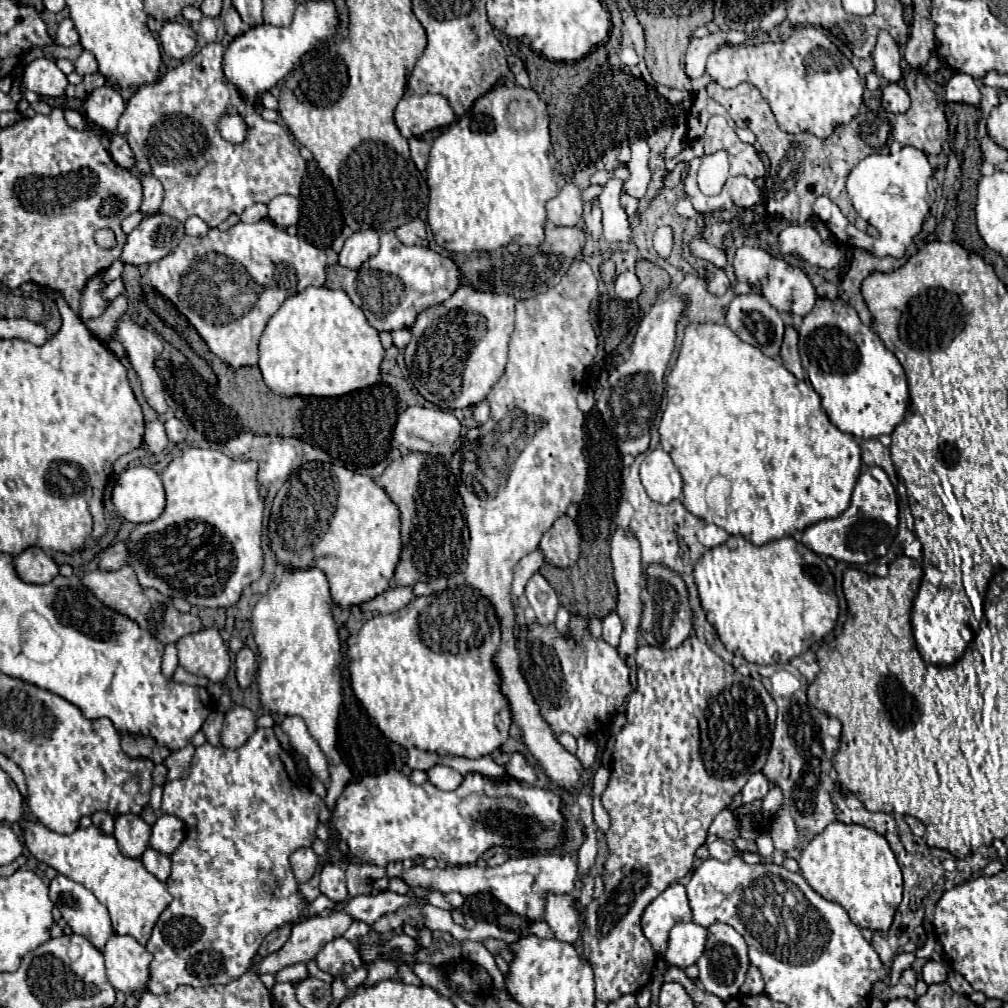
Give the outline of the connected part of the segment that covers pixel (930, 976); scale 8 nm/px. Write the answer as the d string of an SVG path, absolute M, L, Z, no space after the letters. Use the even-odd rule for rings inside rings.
M928 961L922 967L922 979L928 985L932 985L932 983L944 983L950 973L952 973L952 969L950 969L950 965L946 961Z

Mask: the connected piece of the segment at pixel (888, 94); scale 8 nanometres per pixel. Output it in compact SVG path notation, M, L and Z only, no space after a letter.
M888 83L888 87L882 89L882 105L890 113L906 113L910 107L910 97L900 83Z

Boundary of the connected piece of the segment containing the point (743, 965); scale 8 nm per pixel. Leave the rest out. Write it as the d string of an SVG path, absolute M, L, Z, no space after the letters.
M720 921L716 925L710 925L706 949L696 963L700 969L700 983L704 985L704 989L712 995L718 995L722 1001L730 1001L730 997L736 997L740 985L744 983L748 965L750 965L746 951L748 951L746 941L740 933L736 933L736 929L720 923Z

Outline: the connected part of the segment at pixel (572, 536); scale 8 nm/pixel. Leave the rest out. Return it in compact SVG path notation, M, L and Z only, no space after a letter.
M560 517L542 537L540 549L556 567L572 567L580 555L580 535L570 517Z

